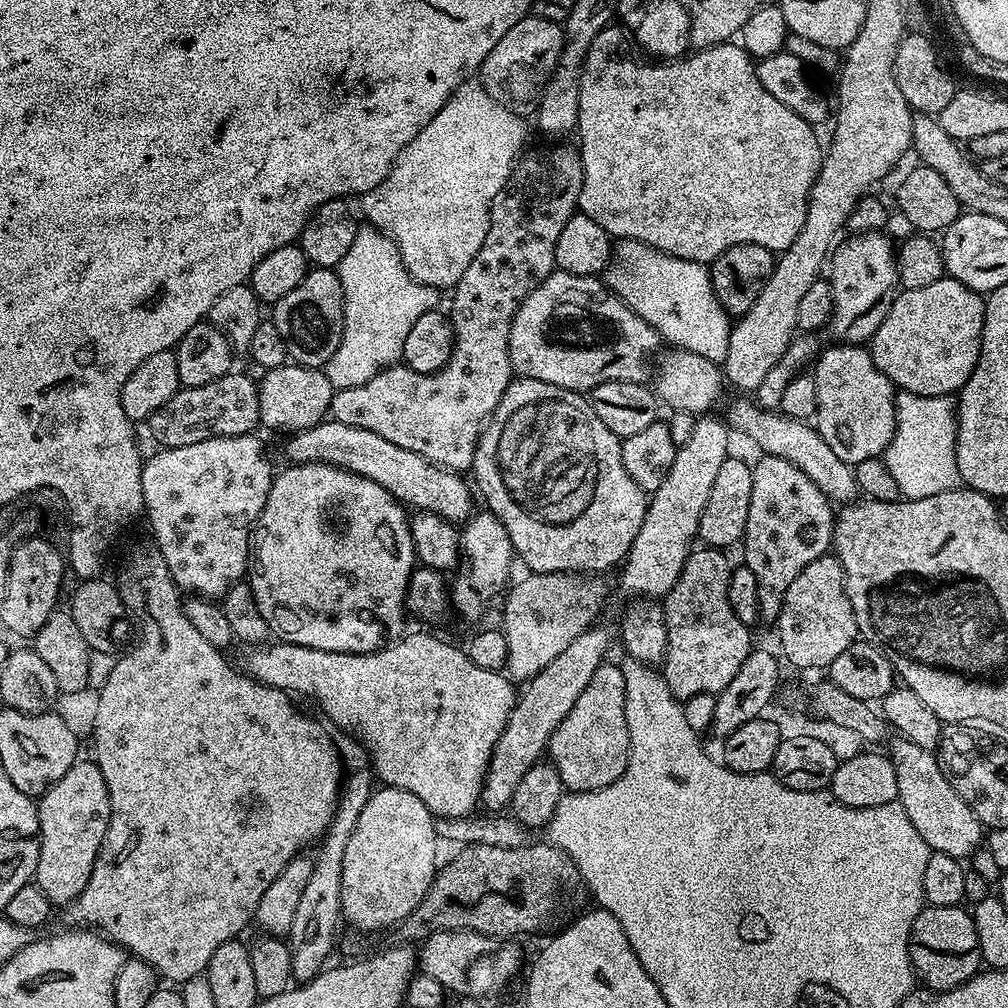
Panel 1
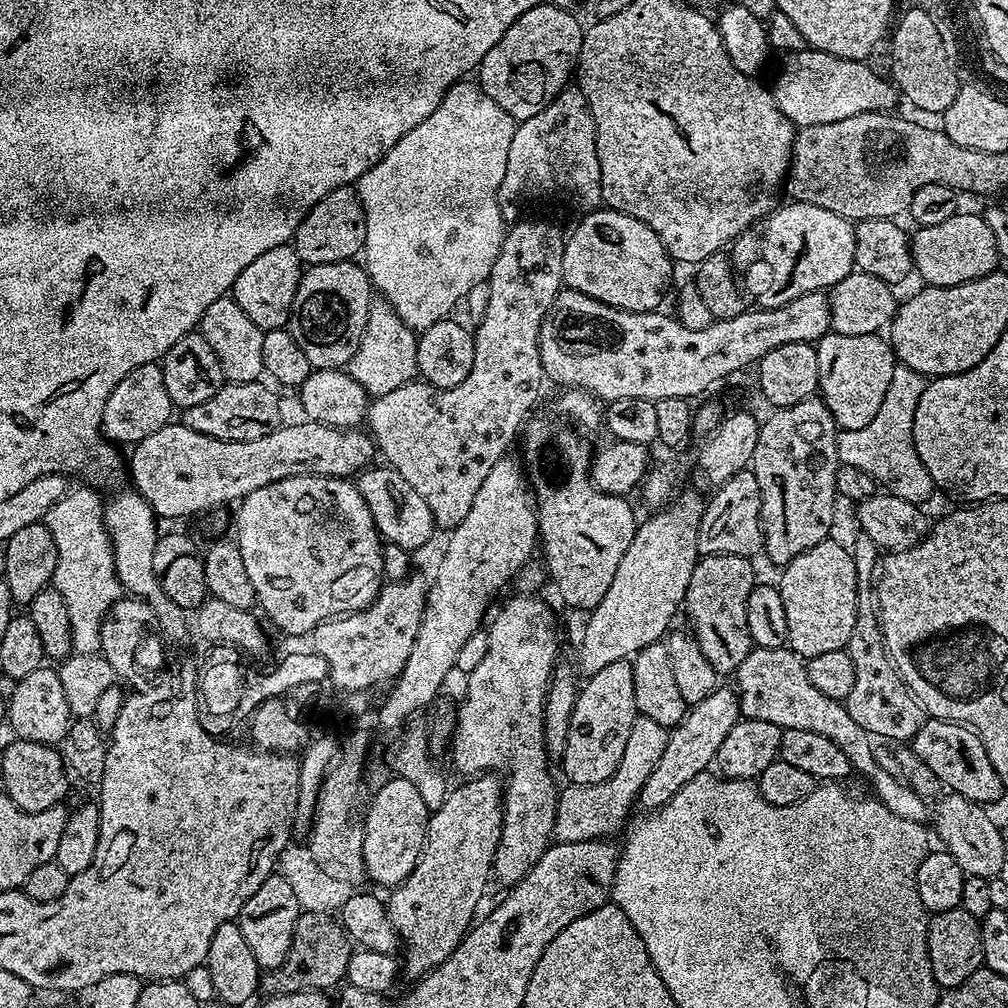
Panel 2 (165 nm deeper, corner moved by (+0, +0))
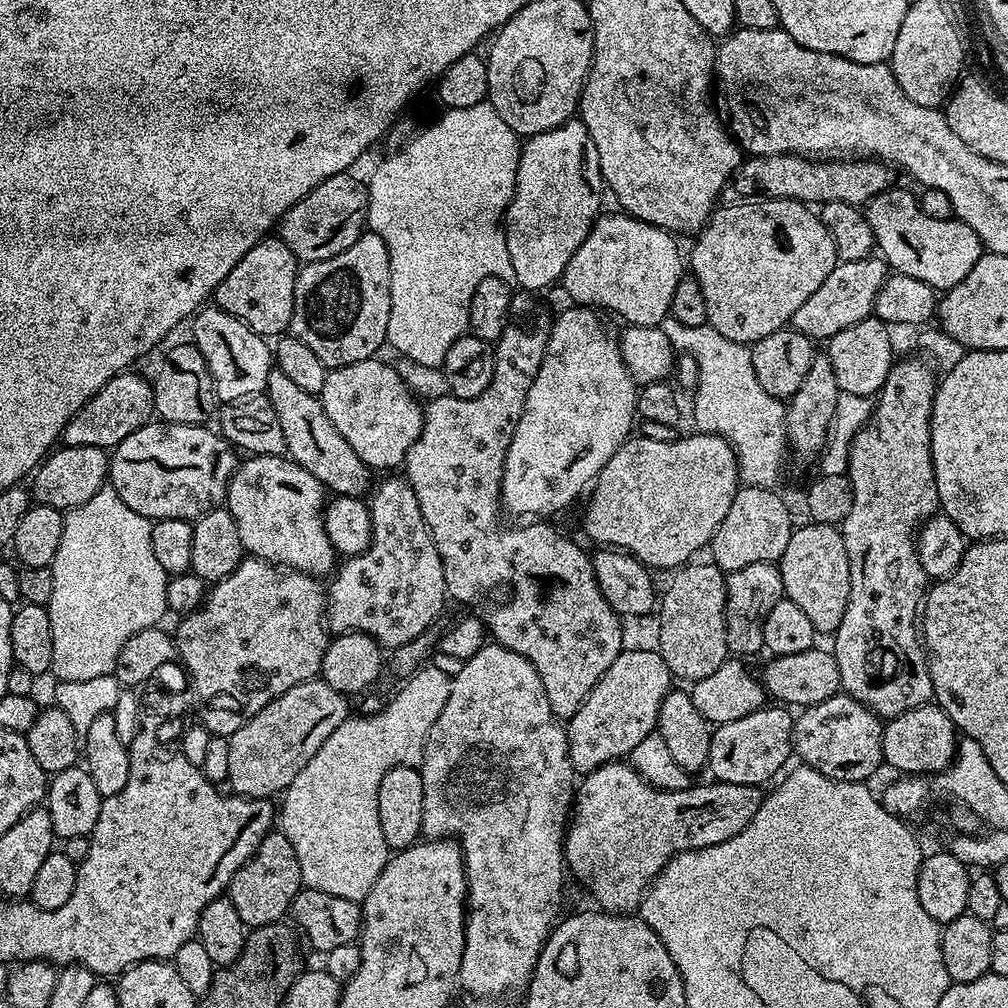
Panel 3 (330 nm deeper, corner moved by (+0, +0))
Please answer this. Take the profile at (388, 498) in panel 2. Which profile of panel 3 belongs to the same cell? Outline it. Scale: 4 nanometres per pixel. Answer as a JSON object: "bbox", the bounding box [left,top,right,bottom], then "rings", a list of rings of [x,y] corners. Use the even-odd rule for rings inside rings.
{"bbox":[266,370,370,497],"rings":[[[273,370],[268,375],[266,395],[274,406],[274,414],[278,414],[284,446],[294,463],[302,466],[302,470],[310,470],[310,474],[314,474],[314,478],[318,478],[329,493],[337,496],[363,497],[369,491],[370,470],[362,458],[350,450],[350,442],[346,442],[346,438],[334,430],[334,422],[326,418],[317,393],[301,390],[287,374]]]}

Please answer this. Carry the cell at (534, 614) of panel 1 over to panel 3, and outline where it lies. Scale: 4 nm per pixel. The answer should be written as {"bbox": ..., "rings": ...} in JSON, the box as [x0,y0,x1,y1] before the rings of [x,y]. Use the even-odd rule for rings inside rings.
{"bbox":[420,642,578,1000],"rings":[[[495,642],[485,643],[474,658],[463,661],[460,668],[452,676],[450,698],[446,698],[446,706],[442,706],[442,714],[438,714],[438,722],[430,726],[430,734],[426,738],[424,762],[420,765],[422,778],[422,826],[421,833],[428,838],[454,838],[464,855],[464,872],[468,876],[468,894],[466,897],[466,919],[464,922],[464,953],[458,981],[461,989],[465,988],[476,1000],[496,1000],[515,988],[527,989],[532,979],[532,971],[540,957],[540,951],[548,941],[548,936],[561,919],[560,907],[564,904],[564,837],[570,813],[574,807],[574,793],[578,787],[578,773],[568,757],[568,734],[558,725],[558,717],[550,710],[550,702],[544,696],[542,678],[538,670],[522,654],[503,648]]]}

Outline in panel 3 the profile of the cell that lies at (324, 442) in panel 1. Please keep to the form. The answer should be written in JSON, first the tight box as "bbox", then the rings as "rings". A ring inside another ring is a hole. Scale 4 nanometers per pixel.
{"bbox":[108,424,238,522],"rings":[[[143,424],[111,453],[108,466],[111,488],[130,510],[138,510],[138,514],[153,522],[166,518],[192,522],[211,508],[221,507],[238,459],[219,431],[210,429],[203,424]]]}

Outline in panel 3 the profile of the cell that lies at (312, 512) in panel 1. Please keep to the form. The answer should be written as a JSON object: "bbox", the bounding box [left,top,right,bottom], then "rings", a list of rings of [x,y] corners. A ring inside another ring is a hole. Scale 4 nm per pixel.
{"bbox":[226,454,338,578],"rings":[[[252,454],[247,459],[248,461],[245,464],[243,461],[232,475],[226,497],[228,513],[234,518],[234,526],[238,526],[238,538],[242,538],[245,553],[249,557],[265,560],[268,564],[277,565],[285,570],[305,572],[308,576],[317,578],[324,578],[324,575],[327,577],[337,563],[338,553],[332,547],[324,529],[326,505],[324,485],[318,482],[318,478],[314,478],[314,474],[310,474],[310,470],[302,470],[302,466],[298,466],[287,455]]]}

